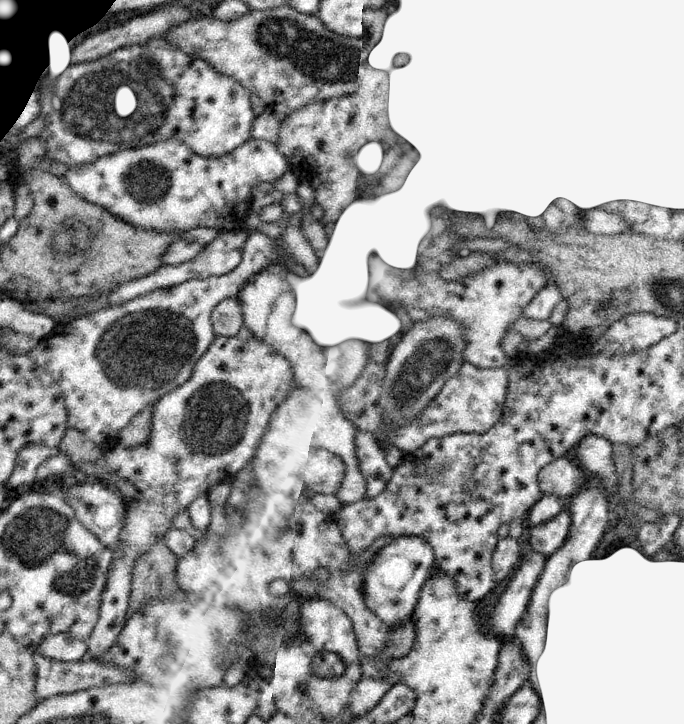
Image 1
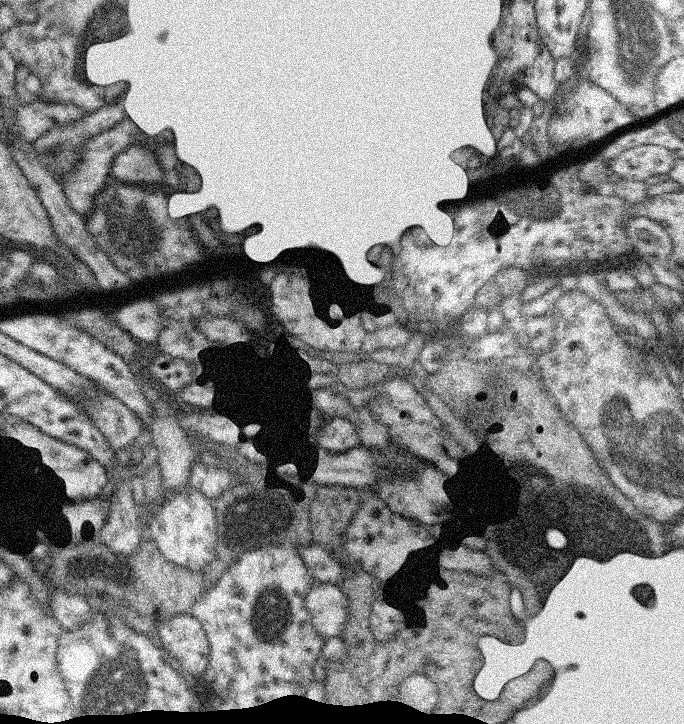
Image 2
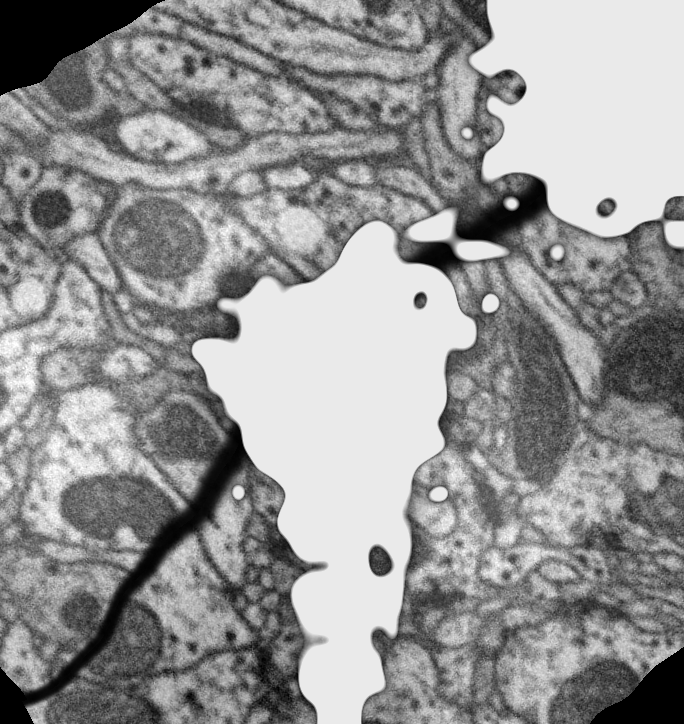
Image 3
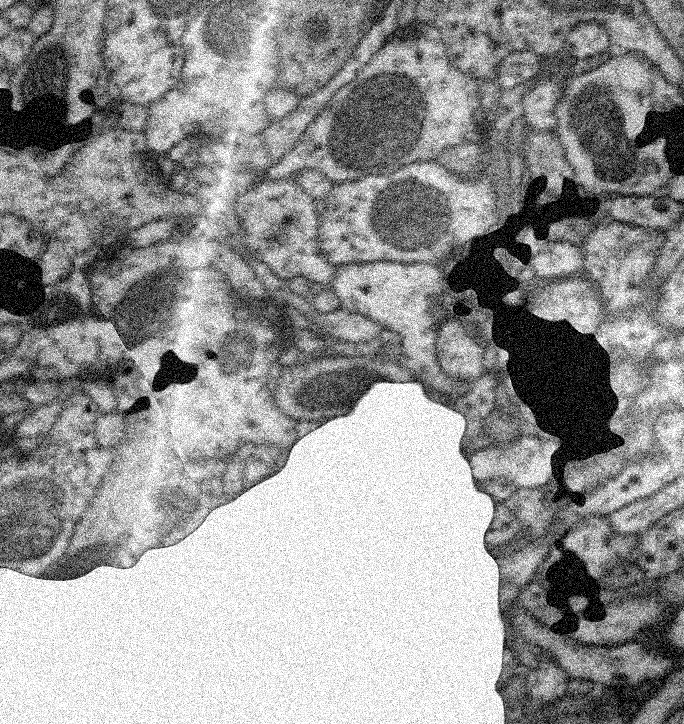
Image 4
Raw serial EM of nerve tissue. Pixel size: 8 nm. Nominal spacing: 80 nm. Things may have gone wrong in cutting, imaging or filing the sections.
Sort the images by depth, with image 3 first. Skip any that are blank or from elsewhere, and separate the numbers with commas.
3, 2, 4, 1

